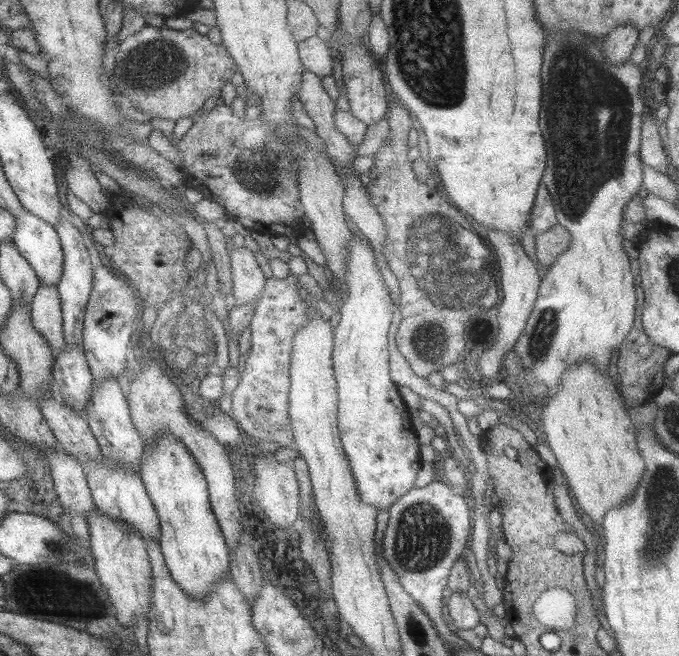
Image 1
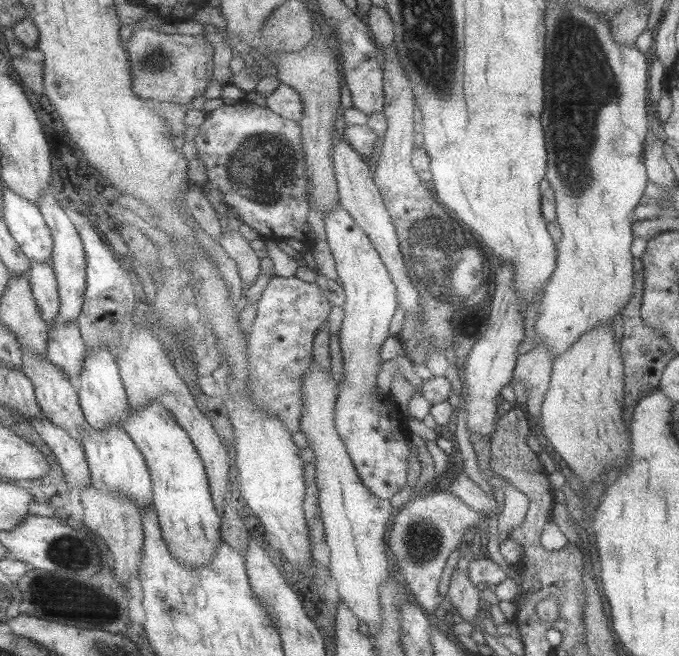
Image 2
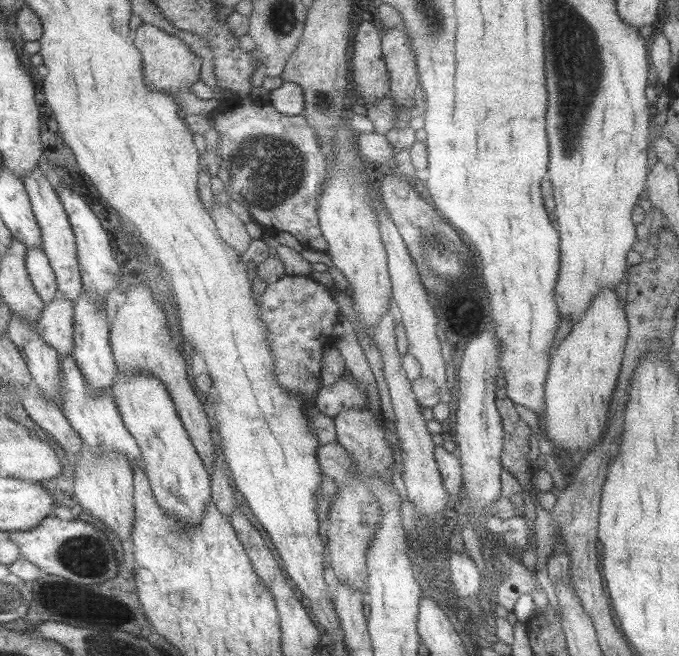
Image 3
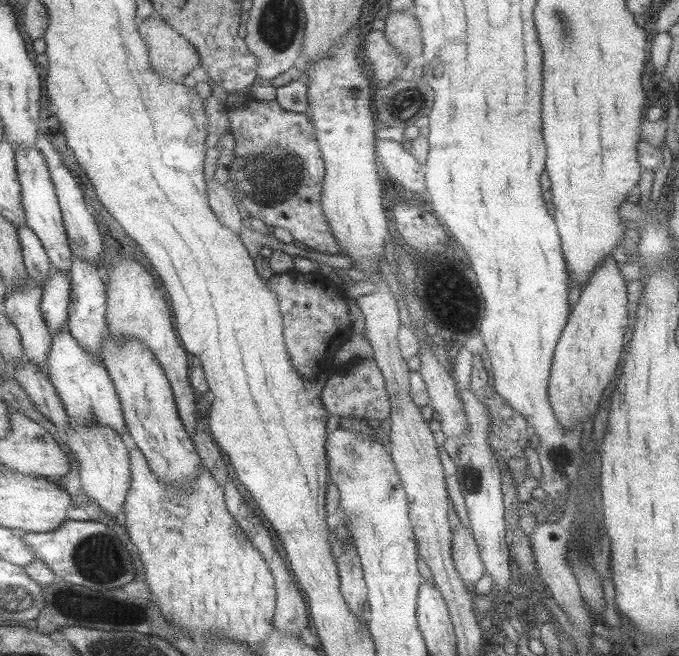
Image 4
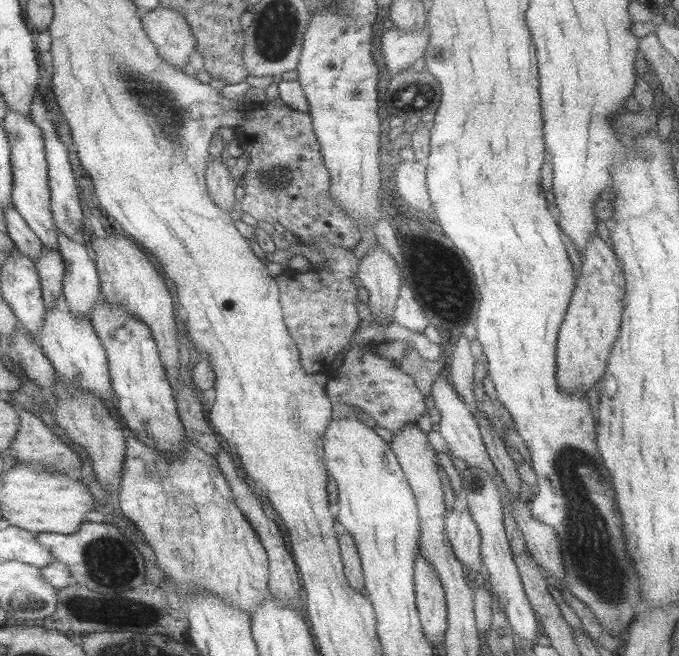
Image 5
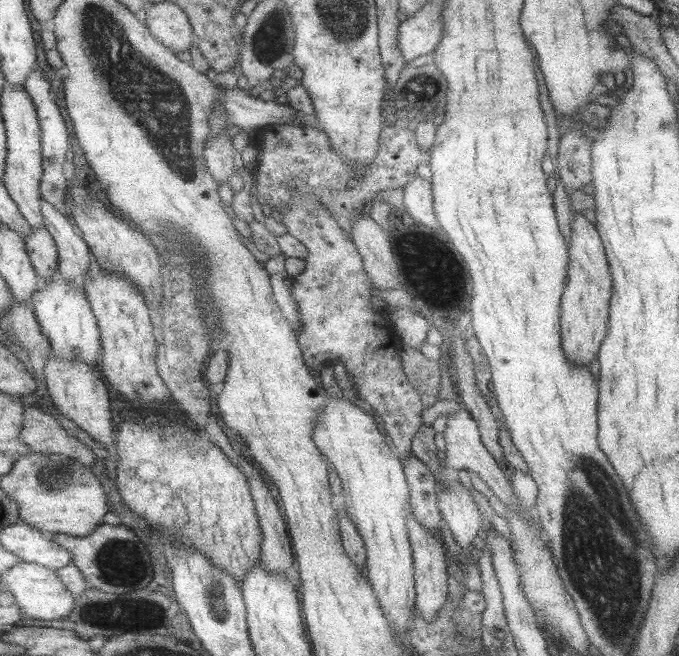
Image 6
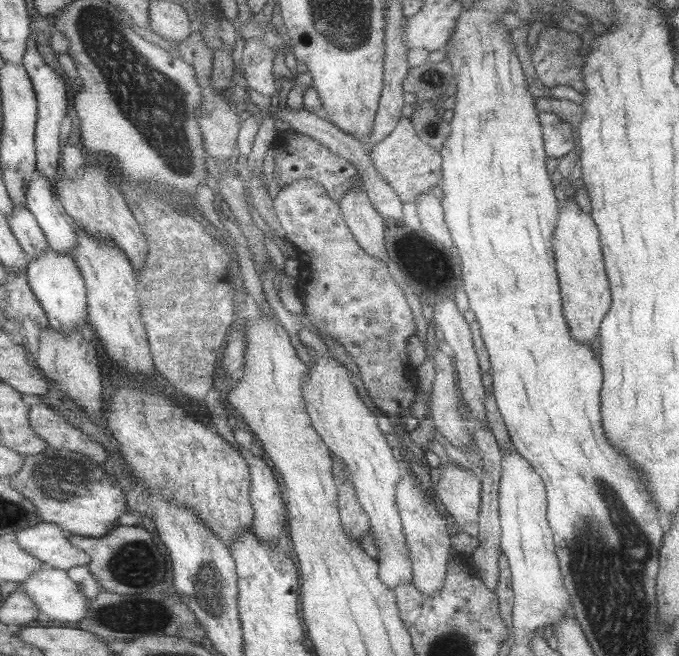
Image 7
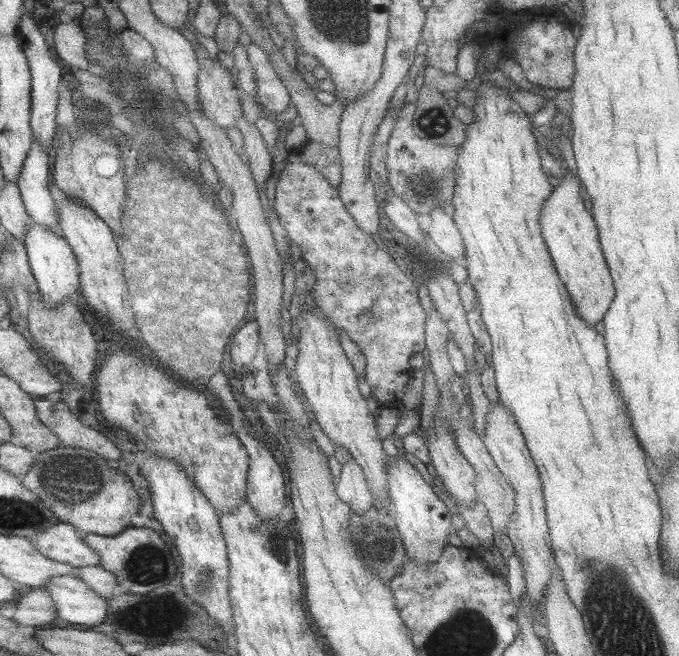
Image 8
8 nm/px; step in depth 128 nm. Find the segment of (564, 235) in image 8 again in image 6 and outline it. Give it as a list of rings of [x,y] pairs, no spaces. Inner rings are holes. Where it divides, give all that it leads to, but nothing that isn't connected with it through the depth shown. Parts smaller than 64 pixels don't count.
[[[585,212],[576,213],[572,216],[572,235],[570,245],[568,245],[568,274],[566,276],[565,288],[561,299],[561,337],[562,349],[565,356],[576,365],[590,366],[599,354],[600,346],[604,337],[608,335],[610,300],[612,297],[612,276],[610,275],[610,264],[608,256],[599,235],[598,229],[594,224],[584,217]]]

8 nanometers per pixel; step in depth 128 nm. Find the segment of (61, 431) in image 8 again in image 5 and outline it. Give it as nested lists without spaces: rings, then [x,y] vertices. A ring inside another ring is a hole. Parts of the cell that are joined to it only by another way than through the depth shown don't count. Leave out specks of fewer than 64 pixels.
[[[22,410],[22,429],[16,436],[12,449],[22,463],[42,463],[79,477],[84,468],[84,458],[70,444],[52,430],[43,418]]]

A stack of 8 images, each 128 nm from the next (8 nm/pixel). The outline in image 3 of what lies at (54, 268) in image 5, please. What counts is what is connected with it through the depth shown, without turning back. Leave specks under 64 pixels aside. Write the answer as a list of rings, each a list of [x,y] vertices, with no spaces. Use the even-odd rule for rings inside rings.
[[[64,295],[47,304],[38,330],[51,346],[63,356],[73,356],[76,349],[77,304]]]

